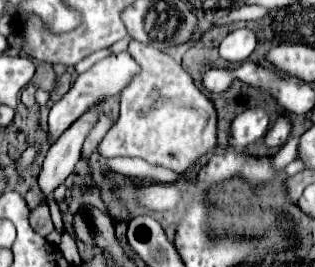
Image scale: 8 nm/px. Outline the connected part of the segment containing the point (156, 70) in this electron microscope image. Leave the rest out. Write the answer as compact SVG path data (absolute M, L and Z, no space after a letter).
M131 41L127 51L139 63L141 71L121 91L119 119L103 137L99 153L105 157L139 157L151 165L169 167L181 173L195 159L215 149L215 107L197 89L181 63L167 53L139 41Z

